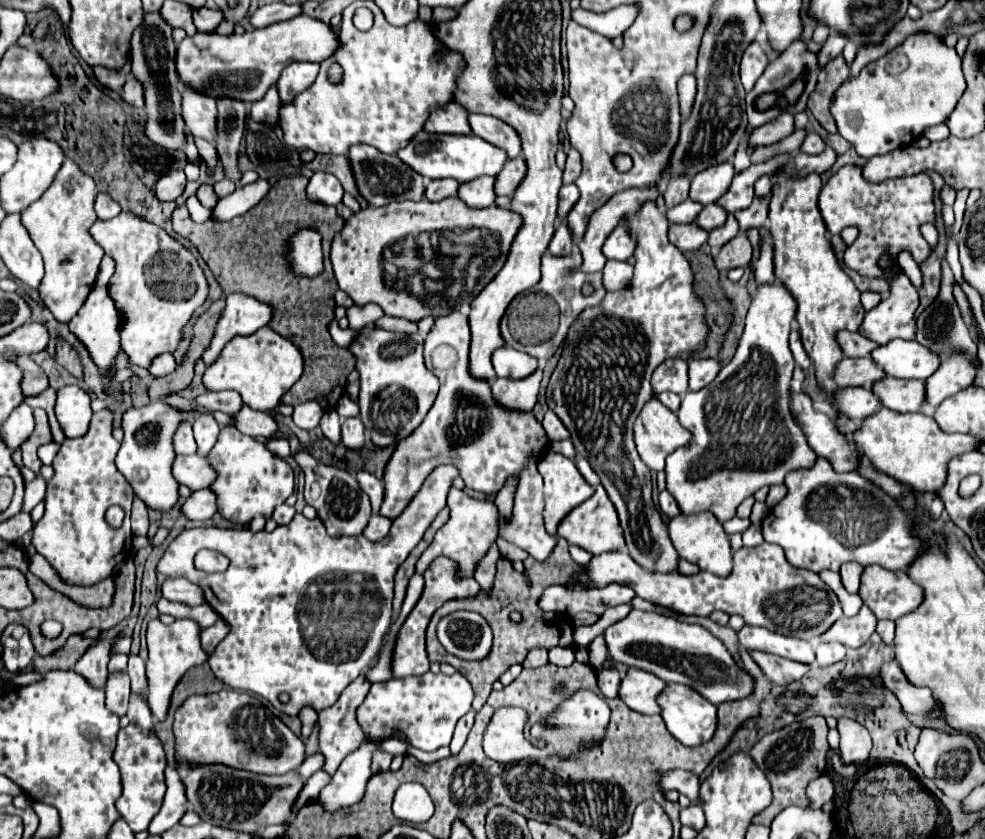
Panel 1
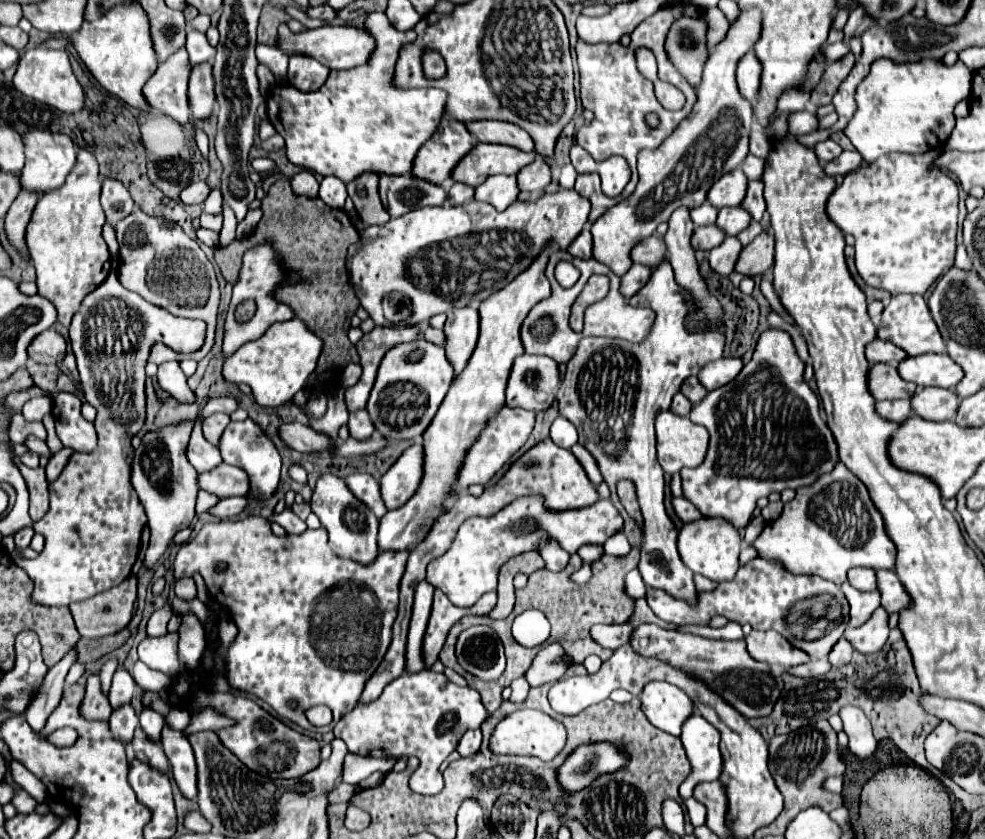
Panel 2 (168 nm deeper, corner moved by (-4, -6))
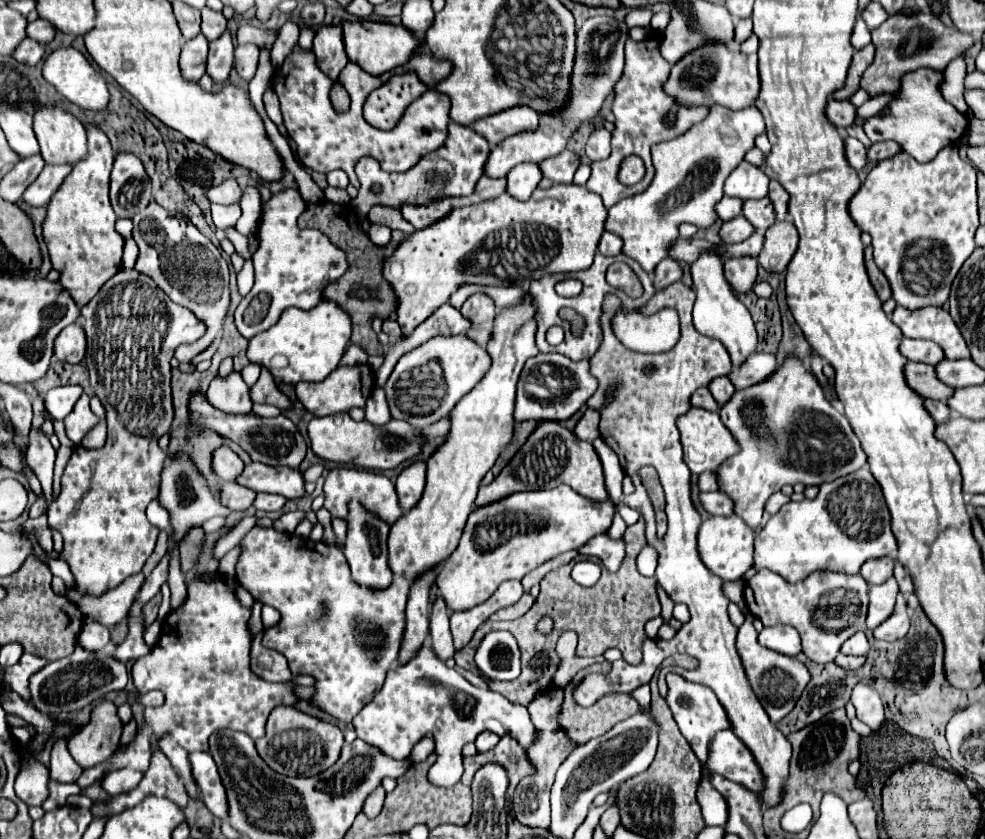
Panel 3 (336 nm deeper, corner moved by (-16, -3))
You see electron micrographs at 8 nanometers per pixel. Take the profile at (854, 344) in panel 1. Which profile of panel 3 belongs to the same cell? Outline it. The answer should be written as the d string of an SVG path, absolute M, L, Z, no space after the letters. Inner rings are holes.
M904 338L900 344L900 354L906 356L910 362L924 362L924 364L938 364L944 358L942 348L928 340L910 340Z

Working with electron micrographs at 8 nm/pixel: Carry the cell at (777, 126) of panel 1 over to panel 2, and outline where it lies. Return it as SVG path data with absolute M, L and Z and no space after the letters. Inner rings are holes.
M796 111L796 113L792 113L788 123L790 123L790 133L798 135L798 137L818 129L818 117L816 117L816 113L810 113L810 111Z

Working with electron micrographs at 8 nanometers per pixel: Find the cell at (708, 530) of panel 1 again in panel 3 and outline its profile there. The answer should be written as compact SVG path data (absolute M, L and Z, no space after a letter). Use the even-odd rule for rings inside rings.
M736 514L728 518L712 516L702 522L698 530L698 552L704 566L720 576L722 580L740 580L748 568L752 568L752 552L754 552L754 532L750 526L738 518Z

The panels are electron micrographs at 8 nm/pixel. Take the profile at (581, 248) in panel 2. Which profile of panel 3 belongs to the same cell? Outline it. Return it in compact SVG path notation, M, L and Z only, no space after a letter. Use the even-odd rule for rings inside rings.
M604 232L600 242L598 242L598 252L604 254L604 256L616 256L620 254L620 248L622 248L622 240L612 234L612 232Z

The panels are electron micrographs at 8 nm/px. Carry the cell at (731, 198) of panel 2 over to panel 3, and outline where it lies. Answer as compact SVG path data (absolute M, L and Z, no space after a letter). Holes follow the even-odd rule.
M742 162L726 180L724 194L740 200L758 200L768 194L770 178L756 166Z

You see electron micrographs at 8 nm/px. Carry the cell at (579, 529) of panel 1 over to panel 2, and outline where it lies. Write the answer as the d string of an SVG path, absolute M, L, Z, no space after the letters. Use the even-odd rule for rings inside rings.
M532 495L532 497L522 497L512 501L508 507L500 509L496 515L490 517L470 517L460 525L460 531L452 543L452 547L438 559L434 559L428 565L428 573L426 573L426 581L440 589L456 607L472 607L484 593L496 589L498 585L498 571L500 567L510 561L512 557L518 557L526 551L538 551L540 543L544 539L554 539L562 549L576 553L582 545L588 543L596 543L602 545L616 529L622 527L622 517L618 513L618 509L612 505L610 499L600 499L590 507L584 509L568 509L568 511L548 511L544 507L544 499L540 499L540 495Z

